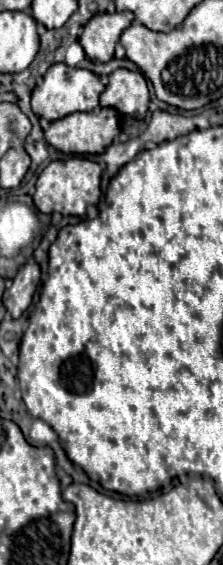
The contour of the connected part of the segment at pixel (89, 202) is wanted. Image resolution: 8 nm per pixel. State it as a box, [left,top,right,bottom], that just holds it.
[34,156,102,216]

